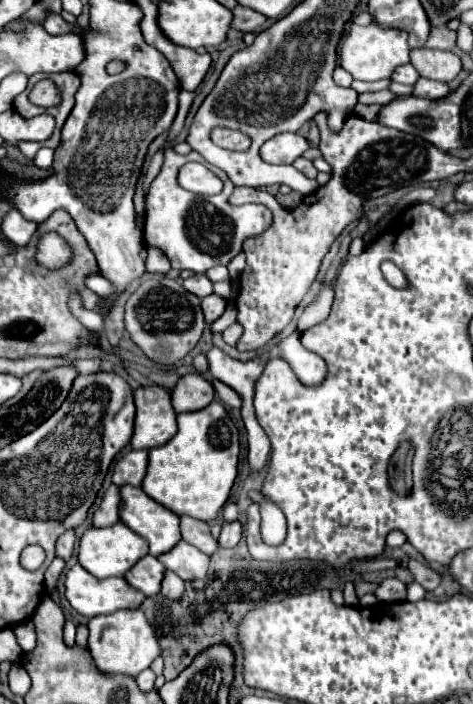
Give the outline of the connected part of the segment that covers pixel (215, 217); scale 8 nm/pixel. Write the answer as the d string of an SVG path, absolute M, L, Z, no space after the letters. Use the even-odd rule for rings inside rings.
M167 143L165 163L159 175L155 177L155 181L151 183L149 193L145 197L145 227L143 227L145 243L165 251L171 261L171 267L179 271L191 269L195 273L201 273L215 265L227 265L237 253L241 253L241 243L247 237L253 237L271 225L271 213L263 205L243 205L243 207L229 205L227 199L231 191L233 191L233 183L229 181L225 172L211 166L195 151L191 151L189 155L177 155L173 151L173 145ZM187 161L197 161L210 168L223 181L221 193L207 197L207 195L195 195L185 191L177 183L177 171Z

